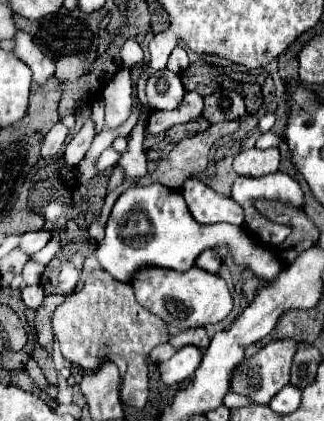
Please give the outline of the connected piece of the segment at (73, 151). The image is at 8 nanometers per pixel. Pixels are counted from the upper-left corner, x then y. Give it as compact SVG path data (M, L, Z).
M88 119L82 125L82 129L66 145L66 151L64 151L64 163L66 163L66 167L74 167L74 165L78 165L82 161L82 157L86 155L92 139L94 139L94 121Z

